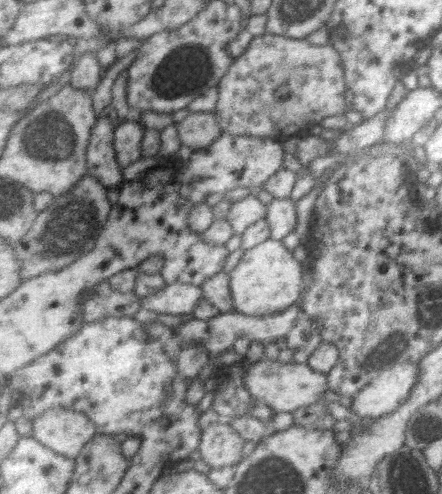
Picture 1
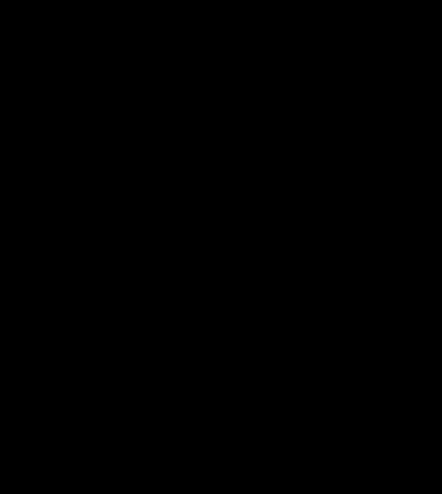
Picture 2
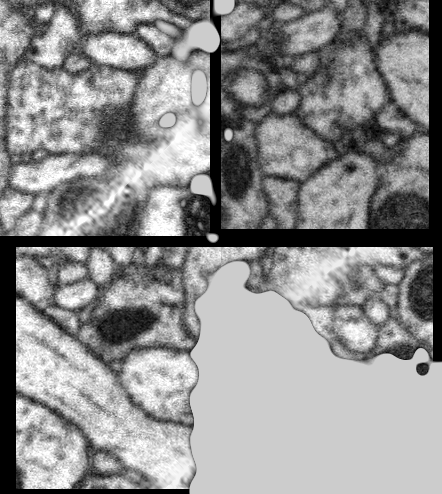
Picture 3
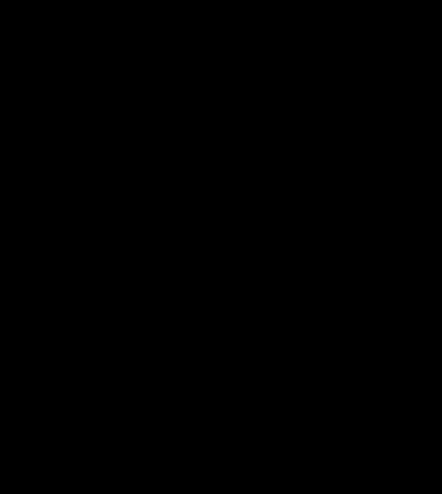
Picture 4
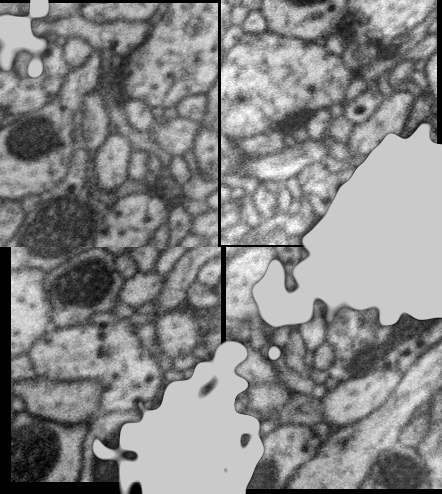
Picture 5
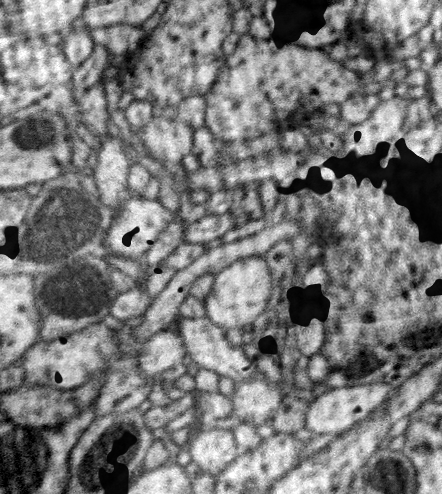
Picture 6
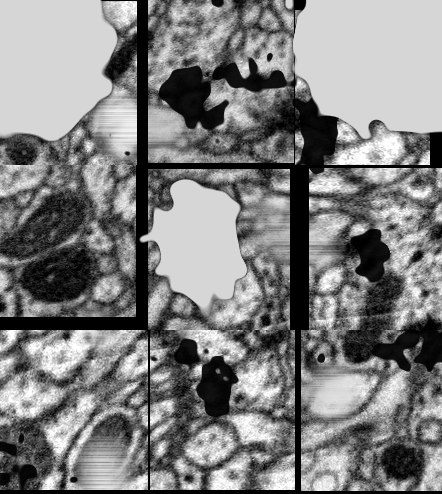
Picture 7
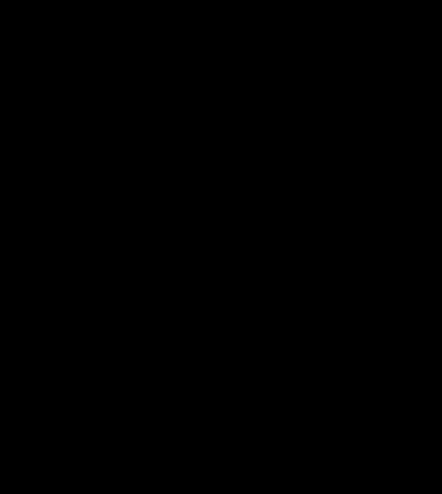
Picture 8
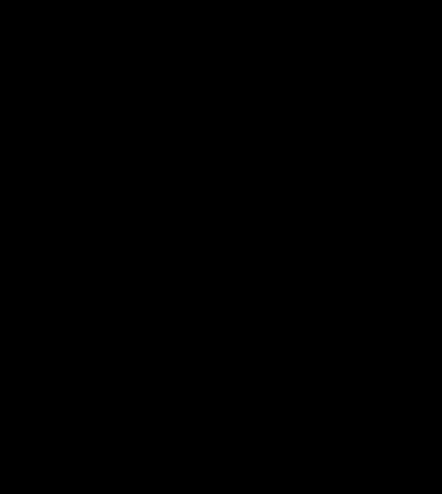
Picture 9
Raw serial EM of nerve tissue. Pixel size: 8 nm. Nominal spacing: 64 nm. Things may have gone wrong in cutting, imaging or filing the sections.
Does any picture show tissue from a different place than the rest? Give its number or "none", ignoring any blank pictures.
3

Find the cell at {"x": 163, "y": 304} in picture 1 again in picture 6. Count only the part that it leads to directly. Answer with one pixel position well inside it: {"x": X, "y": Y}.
{"x": 134, "y": 303}

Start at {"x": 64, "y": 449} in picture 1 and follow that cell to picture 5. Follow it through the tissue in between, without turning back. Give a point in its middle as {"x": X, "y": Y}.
{"x": 70, "y": 402}

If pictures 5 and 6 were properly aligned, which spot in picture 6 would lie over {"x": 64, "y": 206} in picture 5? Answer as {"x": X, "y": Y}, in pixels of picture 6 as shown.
{"x": 70, "y": 197}

